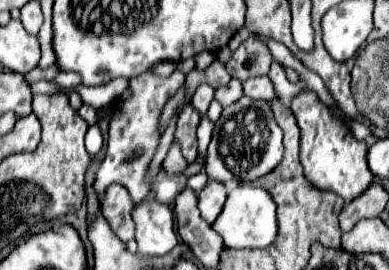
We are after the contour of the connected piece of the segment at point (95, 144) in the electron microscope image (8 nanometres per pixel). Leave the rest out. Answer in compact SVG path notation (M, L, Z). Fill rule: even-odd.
M94 124L88 128L88 134L86 134L86 150L96 156L102 148L102 134L100 134L100 128Z

